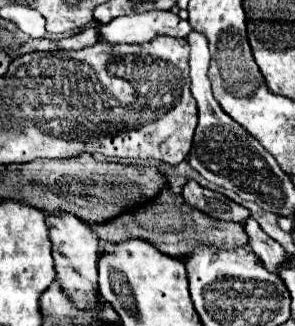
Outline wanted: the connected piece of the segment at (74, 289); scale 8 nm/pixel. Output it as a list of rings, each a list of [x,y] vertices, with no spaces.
[[[69,212],[61,214],[49,214],[49,238],[53,242],[53,258],[55,258],[55,270],[57,280],[65,288],[65,292],[71,294],[71,300],[81,308],[85,304],[97,302],[97,260],[99,260],[99,242],[97,236],[93,236],[91,228],[83,224],[77,216]]]

